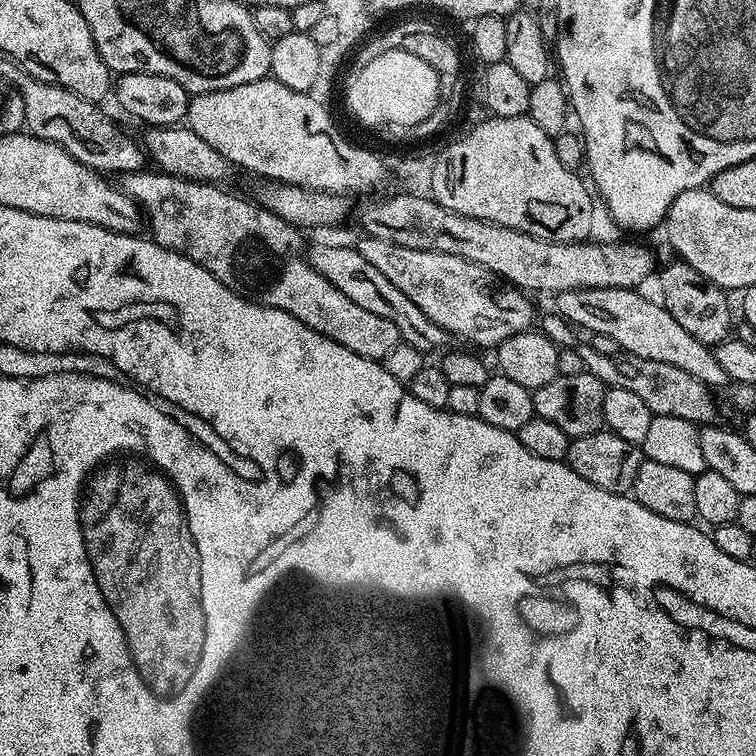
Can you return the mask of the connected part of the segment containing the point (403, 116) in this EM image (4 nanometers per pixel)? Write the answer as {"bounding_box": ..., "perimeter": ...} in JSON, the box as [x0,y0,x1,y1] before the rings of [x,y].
{"bounding_box":[346,48,440,128],"perimeter":[[[396,48],[385,52],[377,51],[374,56],[373,60],[366,61],[348,80],[346,100],[353,118],[371,128],[377,121],[400,121],[400,124],[410,124],[427,116],[433,101],[436,101],[440,79],[438,74],[434,74],[432,67],[421,58],[419,51]]]}

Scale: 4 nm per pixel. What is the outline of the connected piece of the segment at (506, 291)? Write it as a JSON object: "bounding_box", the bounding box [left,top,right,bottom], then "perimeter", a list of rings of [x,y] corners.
{"bounding_box":[358,236,533,346],"perimeter":[[[364,236],[361,241],[358,247],[362,258],[386,274],[386,278],[390,278],[390,282],[394,282],[394,286],[398,286],[398,290],[402,290],[430,322],[438,322],[451,337],[461,336],[472,344],[495,346],[533,327],[532,304],[528,301],[531,299],[496,273],[454,254],[410,250],[373,236]]]}

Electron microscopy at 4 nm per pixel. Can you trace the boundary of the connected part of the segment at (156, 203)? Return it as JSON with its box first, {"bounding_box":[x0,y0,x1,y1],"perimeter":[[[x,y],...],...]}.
{"bounding_box":[122,170,402,361],"perimeter":[[[141,170],[125,172],[122,176],[122,187],[126,195],[140,205],[146,224],[152,227],[151,239],[163,248],[182,253],[186,258],[198,262],[218,282],[222,282],[232,292],[255,300],[266,308],[286,310],[298,322],[310,326],[318,334],[346,346],[346,350],[354,350],[354,354],[362,354],[362,358],[383,361],[402,342],[398,334],[398,326],[394,322],[386,322],[386,318],[378,318],[378,314],[370,314],[370,310],[358,306],[358,302],[350,302],[338,286],[332,286],[318,270],[309,262],[306,255],[306,243],[301,229],[290,222],[278,218],[269,208],[259,203],[251,204],[232,192],[227,192],[220,184],[202,184],[198,180],[184,180],[181,176],[170,176],[159,170]]]}

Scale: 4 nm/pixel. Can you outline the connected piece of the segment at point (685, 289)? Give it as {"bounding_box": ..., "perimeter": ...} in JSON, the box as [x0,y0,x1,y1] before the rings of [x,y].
{"bounding_box":[658,261,733,346],"perimeter":[[[673,261],[666,267],[663,265],[658,274],[664,307],[680,326],[685,327],[703,344],[714,346],[727,339],[733,325],[727,291],[703,278],[688,263]]]}

